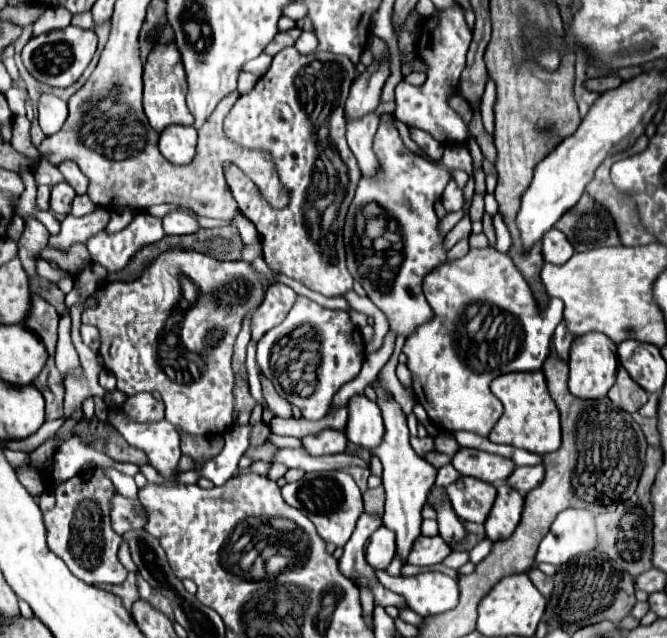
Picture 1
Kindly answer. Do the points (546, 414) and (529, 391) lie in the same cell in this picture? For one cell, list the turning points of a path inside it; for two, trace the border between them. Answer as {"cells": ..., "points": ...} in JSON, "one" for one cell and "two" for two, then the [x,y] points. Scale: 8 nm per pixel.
{"cells":"one","points":[[532,397]]}

